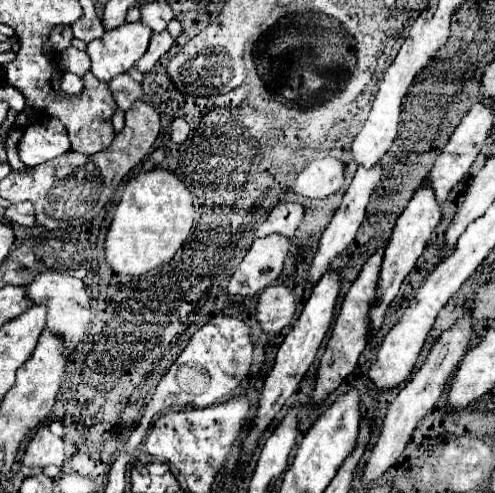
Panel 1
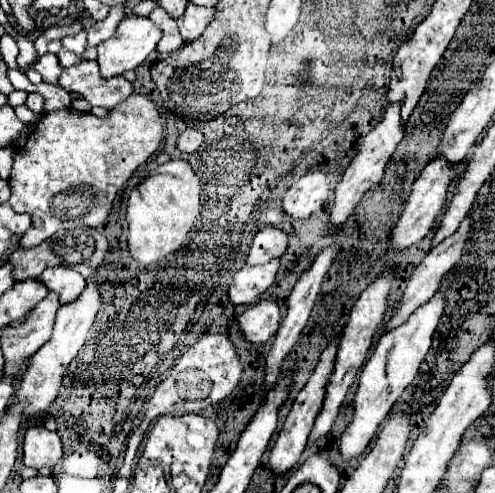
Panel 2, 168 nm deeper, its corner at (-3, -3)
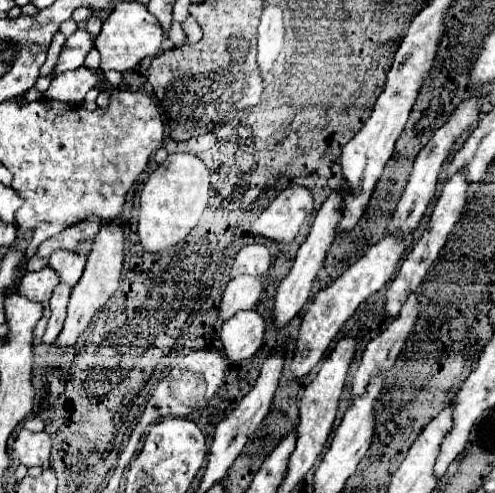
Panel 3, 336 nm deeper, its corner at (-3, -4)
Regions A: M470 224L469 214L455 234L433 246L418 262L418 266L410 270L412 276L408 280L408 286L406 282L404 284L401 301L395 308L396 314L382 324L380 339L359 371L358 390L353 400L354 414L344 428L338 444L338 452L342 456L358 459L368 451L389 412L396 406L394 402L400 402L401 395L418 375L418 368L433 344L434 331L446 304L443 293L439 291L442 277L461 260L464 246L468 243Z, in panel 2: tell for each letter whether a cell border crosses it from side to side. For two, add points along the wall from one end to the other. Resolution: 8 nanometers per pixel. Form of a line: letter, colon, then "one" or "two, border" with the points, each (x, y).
A: two, border (438, 290), (399, 326), (381, 332)

